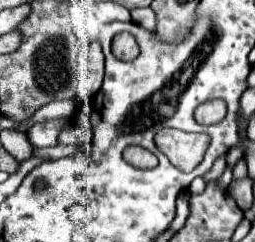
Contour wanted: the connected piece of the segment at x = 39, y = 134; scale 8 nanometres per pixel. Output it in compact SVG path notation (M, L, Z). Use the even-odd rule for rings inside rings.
M55 119L55 121L45 121L35 125L33 129L29 129L29 143L33 147L55 147L59 141L59 133L61 129L67 125L65 119Z

